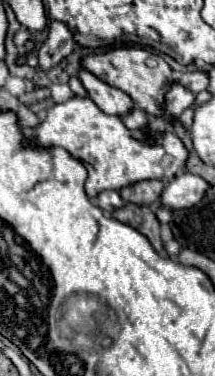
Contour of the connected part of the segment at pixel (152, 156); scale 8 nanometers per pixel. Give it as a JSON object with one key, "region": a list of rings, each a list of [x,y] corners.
{"region":[[[74,96],[62,104],[54,104],[46,118],[32,128],[28,146],[52,148],[60,146],[70,156],[80,160],[88,168],[86,194],[96,198],[102,190],[120,190],[128,184],[152,180],[152,178],[174,178],[188,160],[188,150],[174,132],[164,132],[162,142],[150,142],[144,136],[132,138],[132,132],[124,126],[120,116],[104,114],[90,98]]]}

